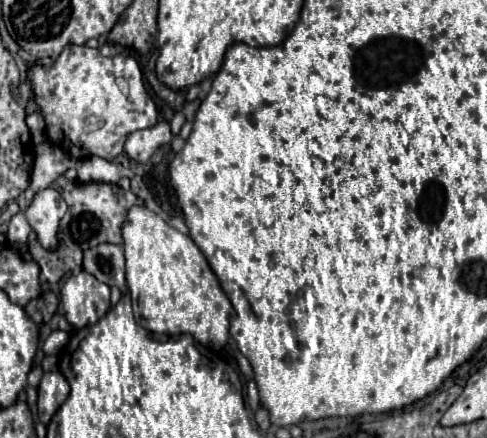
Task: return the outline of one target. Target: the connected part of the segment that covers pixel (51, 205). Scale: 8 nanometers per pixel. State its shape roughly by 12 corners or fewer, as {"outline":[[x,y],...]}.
{"outline":[[48,187],[24,215],[42,247],[56,247],[66,201]]}

